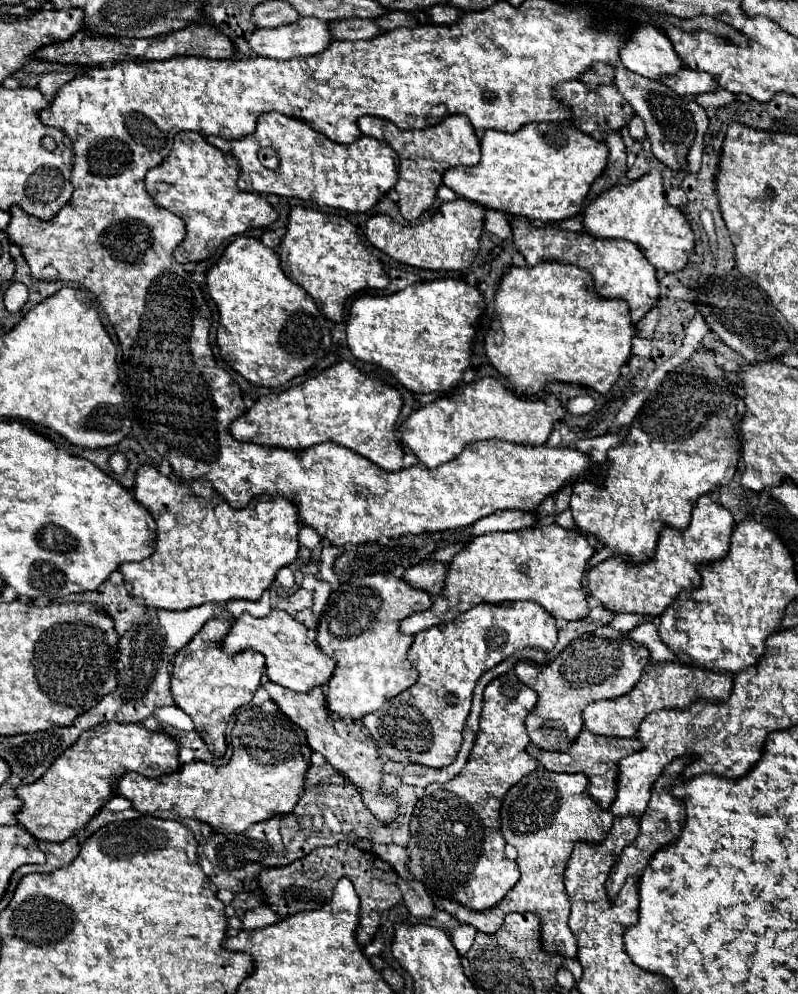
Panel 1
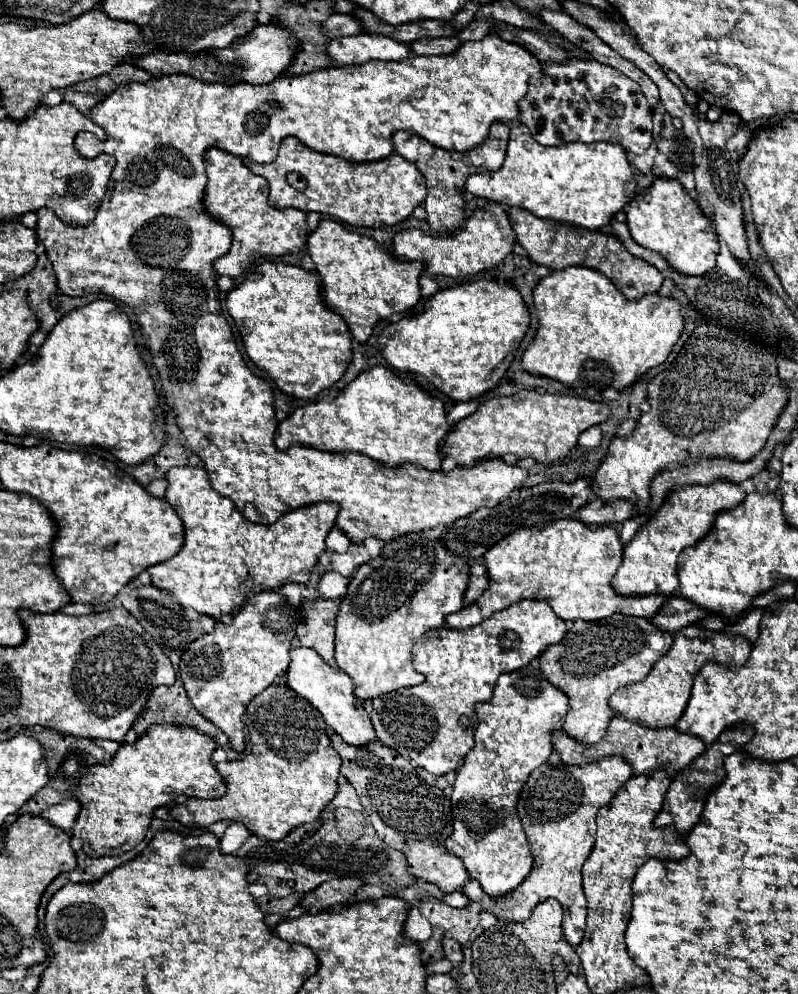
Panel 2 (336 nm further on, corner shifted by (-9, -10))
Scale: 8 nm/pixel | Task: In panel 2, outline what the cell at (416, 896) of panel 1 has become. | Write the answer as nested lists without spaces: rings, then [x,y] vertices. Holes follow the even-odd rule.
[[[445,936],[443,938],[443,950],[445,950],[445,958],[449,958],[453,962],[453,966],[457,966],[461,962],[463,954],[461,954],[461,944],[457,940]]]

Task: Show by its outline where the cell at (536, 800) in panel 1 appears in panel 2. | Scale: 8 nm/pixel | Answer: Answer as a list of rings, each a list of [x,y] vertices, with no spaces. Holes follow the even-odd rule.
[[[619,756],[603,758],[587,766],[545,762],[539,768],[535,768],[529,780],[525,782],[517,802],[517,814],[521,818],[533,854],[531,874],[523,884],[519,884],[519,888],[515,888],[515,892],[503,896],[503,900],[491,900],[491,896],[483,892],[477,880],[469,880],[461,888],[461,894],[505,922],[523,922],[531,916],[533,908],[539,902],[555,898],[563,906],[561,928],[565,940],[573,948],[579,946],[579,942],[583,940],[587,916],[587,902],[581,888],[581,866],[593,848],[597,828],[595,816],[603,804],[609,804],[617,796],[617,792],[629,778],[631,766]]]

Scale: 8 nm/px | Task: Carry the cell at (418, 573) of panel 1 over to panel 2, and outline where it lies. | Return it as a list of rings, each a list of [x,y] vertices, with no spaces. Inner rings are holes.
[[[471,564],[469,566],[469,586],[465,590],[465,606],[469,606],[471,602],[475,602],[483,590],[487,588],[489,580],[487,580],[487,570],[483,564]]]

